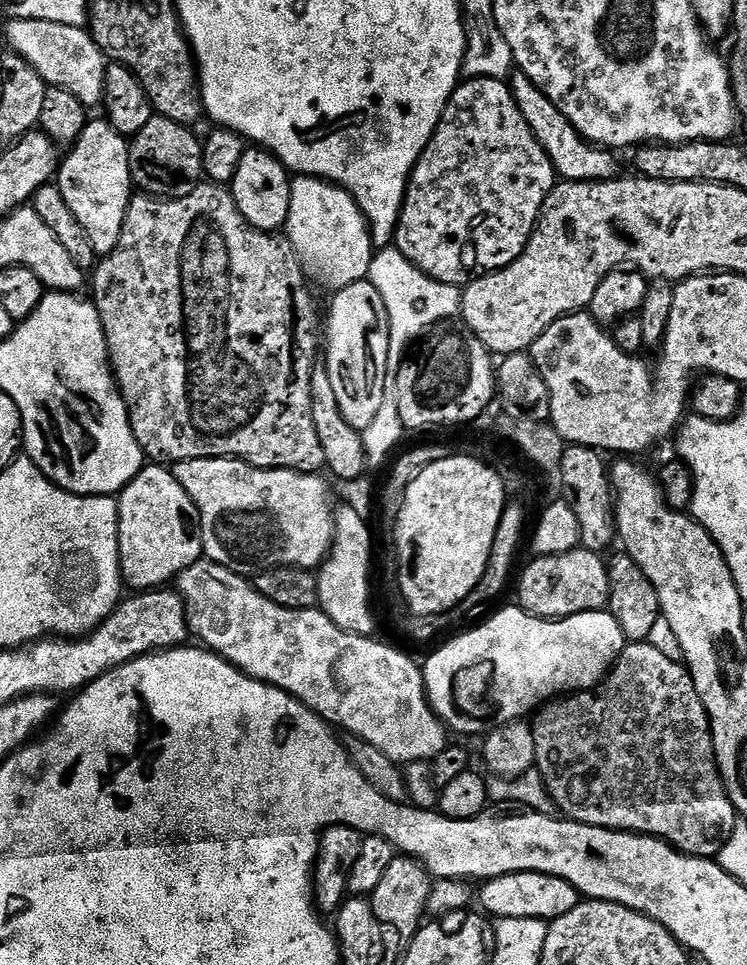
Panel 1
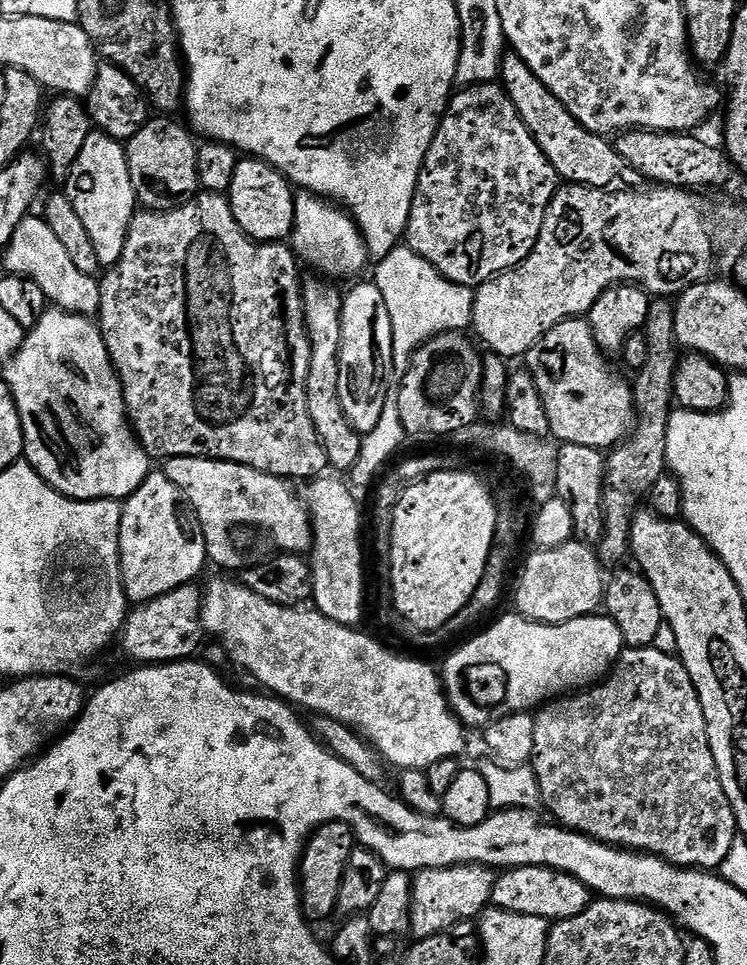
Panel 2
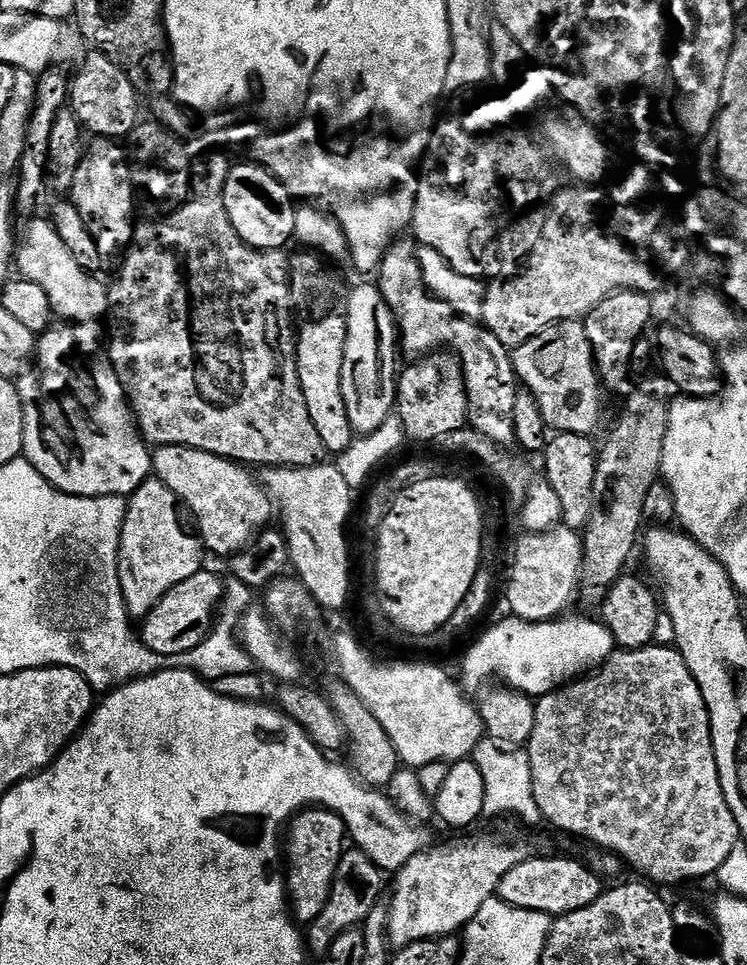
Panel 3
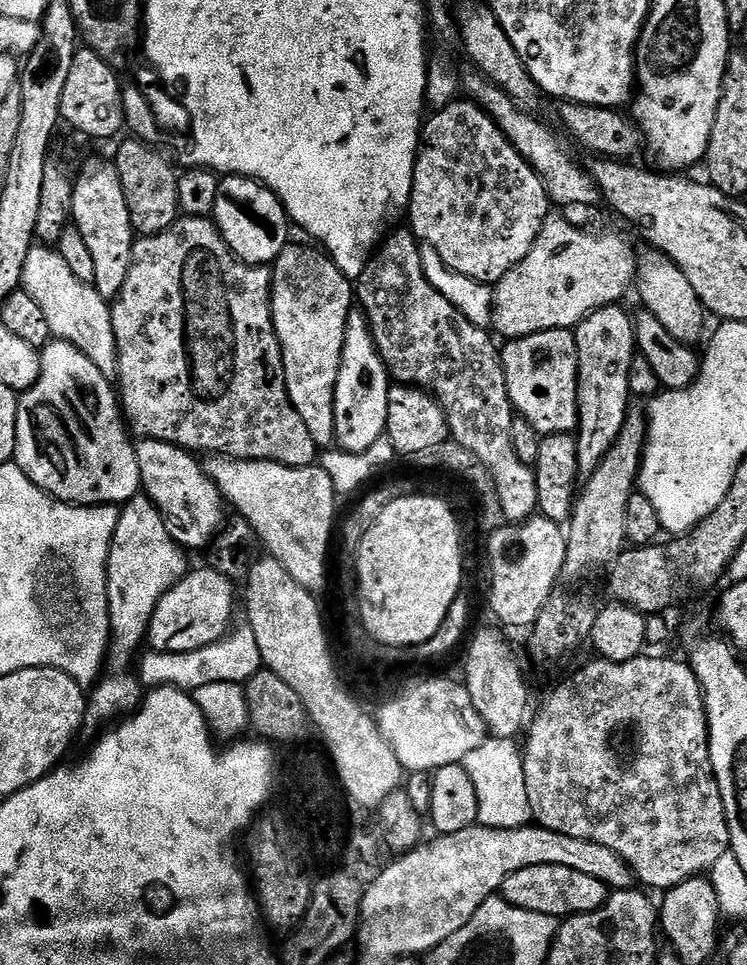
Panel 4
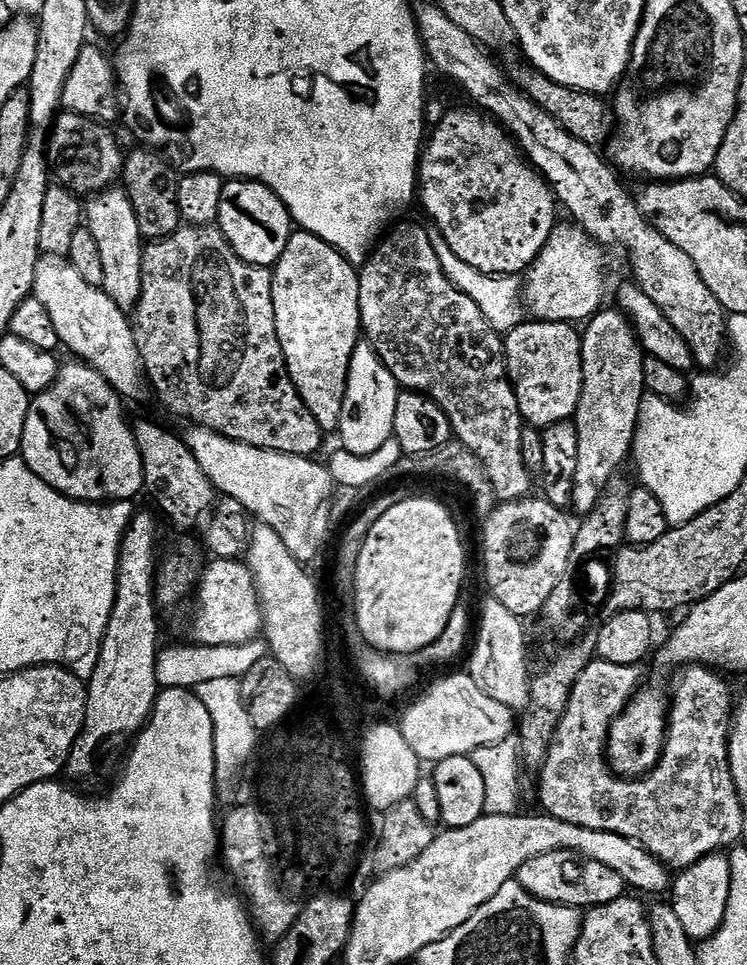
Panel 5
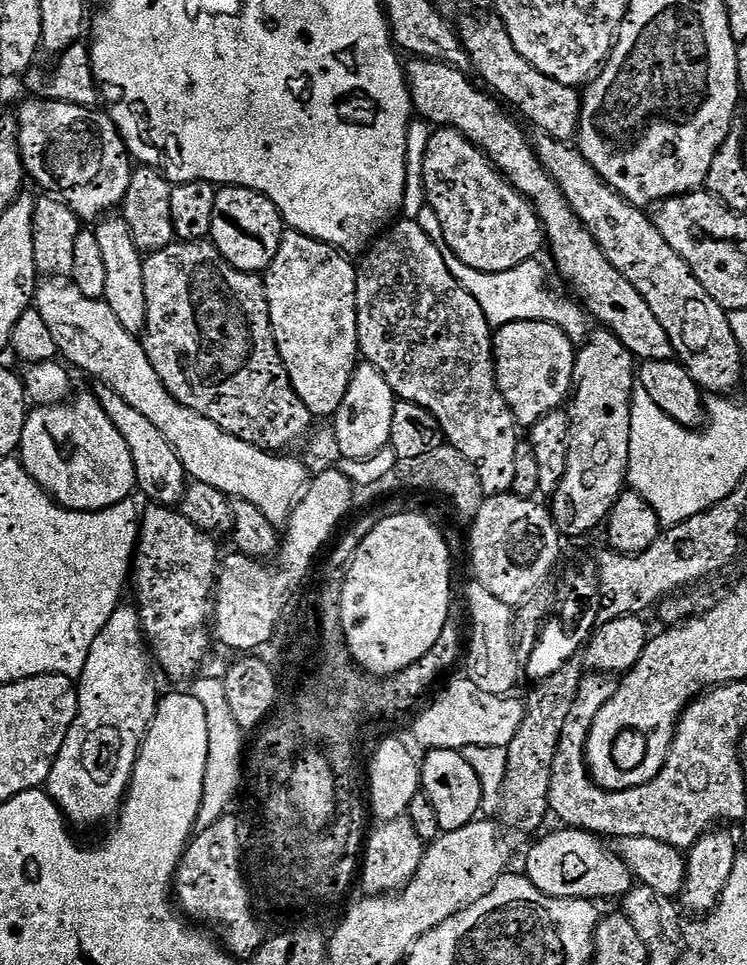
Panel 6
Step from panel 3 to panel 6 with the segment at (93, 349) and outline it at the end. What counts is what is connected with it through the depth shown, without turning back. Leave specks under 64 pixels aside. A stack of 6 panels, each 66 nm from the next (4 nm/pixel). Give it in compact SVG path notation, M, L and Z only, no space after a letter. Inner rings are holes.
M84 392L75 396L63 404L31 409L22 430L18 459L56 503L76 512L97 512L133 495L134 458L130 458L126 438L106 418L99 395Z

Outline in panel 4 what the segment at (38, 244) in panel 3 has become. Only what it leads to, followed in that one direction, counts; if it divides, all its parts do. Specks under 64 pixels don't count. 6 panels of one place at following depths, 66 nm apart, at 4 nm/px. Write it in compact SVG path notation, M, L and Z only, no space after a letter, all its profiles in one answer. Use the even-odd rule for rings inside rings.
M33 246L26 258L22 288L38 298L53 337L76 344L103 372L117 371L118 349L109 301L104 301L107 300L105 293L99 292L89 281L78 278L78 274L66 266L66 258L62 258L60 251L52 246Z

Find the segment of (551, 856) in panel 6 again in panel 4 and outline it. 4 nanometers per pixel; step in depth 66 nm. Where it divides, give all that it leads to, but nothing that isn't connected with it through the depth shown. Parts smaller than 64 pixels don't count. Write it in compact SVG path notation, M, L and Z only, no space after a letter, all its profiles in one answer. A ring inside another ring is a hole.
M539 864L538 866L526 866L510 874L506 878L502 892L511 903L519 904L520 907L530 909L531 912L567 918L601 908L610 895L610 888L603 880L579 872L576 868L557 864Z

